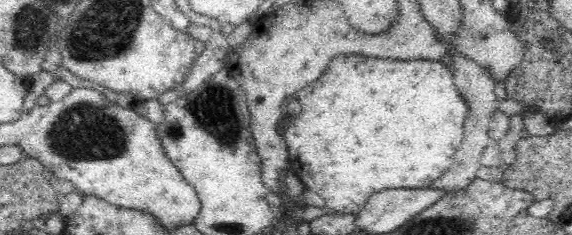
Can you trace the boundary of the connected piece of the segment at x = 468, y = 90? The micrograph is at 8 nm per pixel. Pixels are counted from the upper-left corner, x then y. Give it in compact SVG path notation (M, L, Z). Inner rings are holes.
M451 52L451 65L453 80L457 91L463 98L465 98L469 111L464 121L464 136L462 144L455 155L453 163L450 168L438 177L433 183L430 184L431 189L441 191L453 191L466 188L469 182L475 177L477 170L481 167L482 163L480 157L483 150L488 145L494 144L488 134L488 125L493 111L497 110L497 102L494 92L495 84L491 78L491 74L485 68L481 67L477 62L473 62L469 57L461 54L461 52Z

